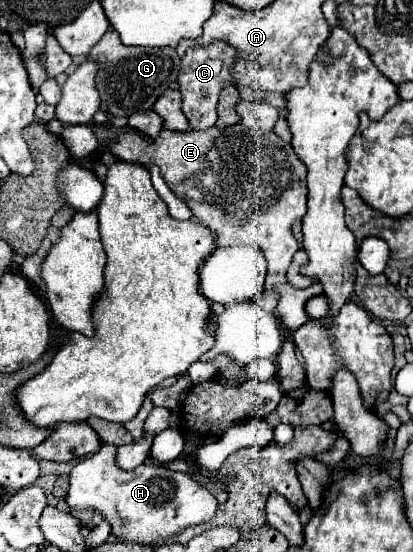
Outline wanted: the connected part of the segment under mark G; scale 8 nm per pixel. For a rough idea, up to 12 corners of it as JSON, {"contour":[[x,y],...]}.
{"contour":[[92,46],[102,108],[150,110],[176,80],[174,48],[124,46]]}

